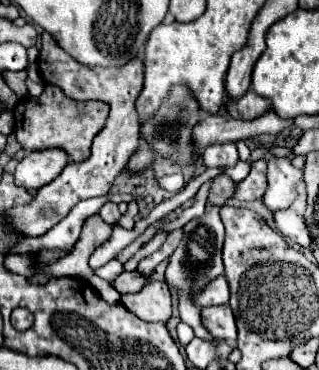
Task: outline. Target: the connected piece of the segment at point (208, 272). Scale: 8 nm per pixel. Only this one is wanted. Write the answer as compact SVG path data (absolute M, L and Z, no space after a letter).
M219 175L211 181L209 187L209 201L211 201L211 209L205 211L199 219L189 221L183 227L183 239L179 243L179 247L173 251L173 255L169 257L169 265L165 271L165 283L169 287L175 287L179 293L179 315L181 321L187 323L193 331L195 337L205 339L205 341L215 341L213 335L209 335L209 331L205 331L203 323L201 323L201 305L195 305L195 297L201 295L201 291L205 289L205 285L209 285L209 281L217 279L219 275L223 275L223 261L221 261L221 249L223 249L223 237L225 237L225 229L223 223L219 219L219 209L227 203L227 199L233 197L237 183L229 177L229 175Z

